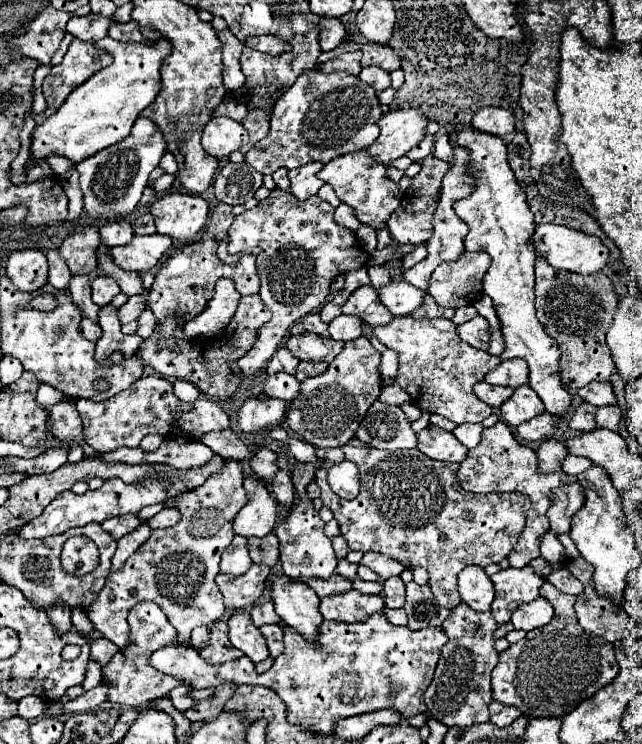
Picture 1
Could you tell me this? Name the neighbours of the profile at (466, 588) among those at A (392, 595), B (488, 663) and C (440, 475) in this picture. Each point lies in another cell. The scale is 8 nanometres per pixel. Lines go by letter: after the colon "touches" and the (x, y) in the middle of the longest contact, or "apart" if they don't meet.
A: apart
B: touches (473, 608)
C: touches (458, 575)

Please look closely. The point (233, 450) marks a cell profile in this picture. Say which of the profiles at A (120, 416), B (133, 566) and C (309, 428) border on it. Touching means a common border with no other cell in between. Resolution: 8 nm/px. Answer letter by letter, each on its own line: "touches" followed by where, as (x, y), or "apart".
A: touches (214, 431)
B: touches (235, 460)
C: apart

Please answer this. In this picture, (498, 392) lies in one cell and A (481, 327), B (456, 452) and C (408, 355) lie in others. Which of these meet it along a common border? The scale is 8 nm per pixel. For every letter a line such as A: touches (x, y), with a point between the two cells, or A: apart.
A: apart
B: apart
C: touches (478, 397)

